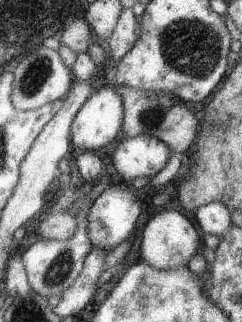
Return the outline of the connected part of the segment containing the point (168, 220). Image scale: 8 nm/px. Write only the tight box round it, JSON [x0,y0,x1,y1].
[139,208,200,269]

